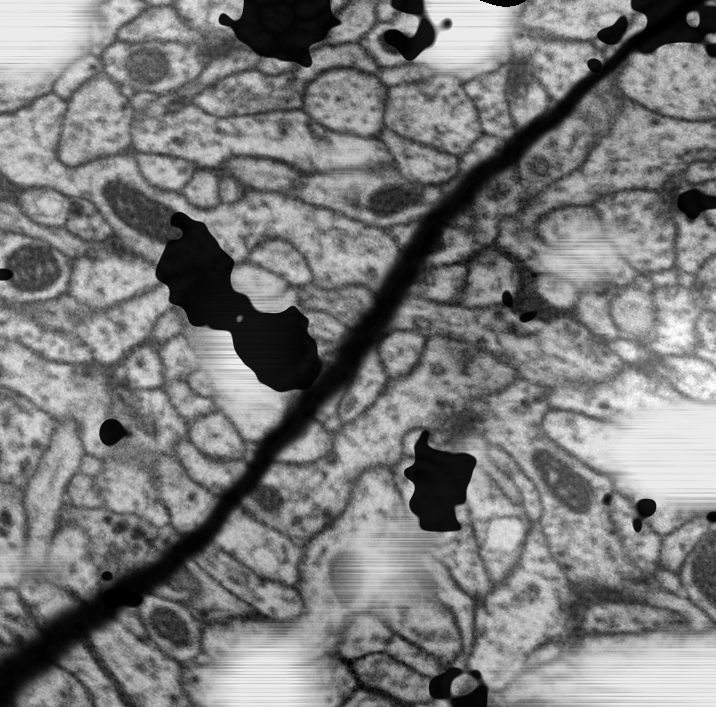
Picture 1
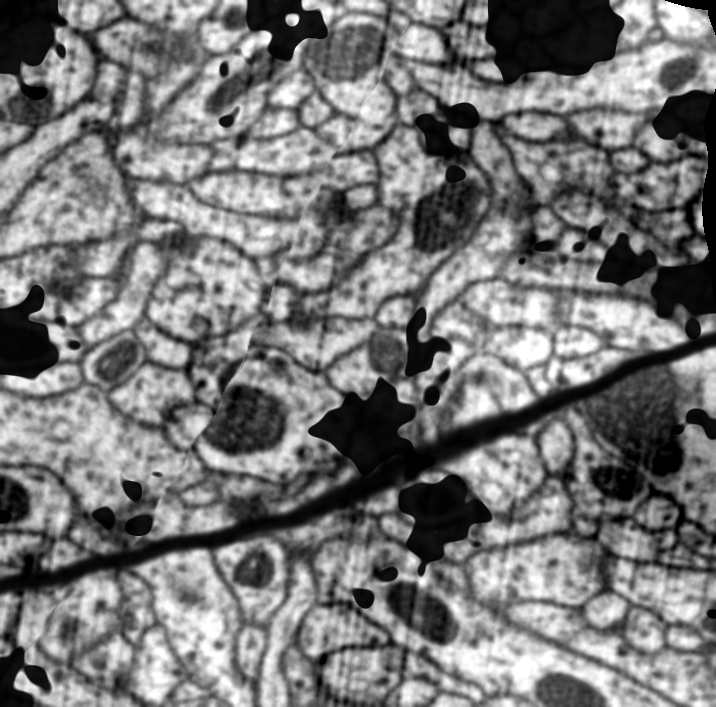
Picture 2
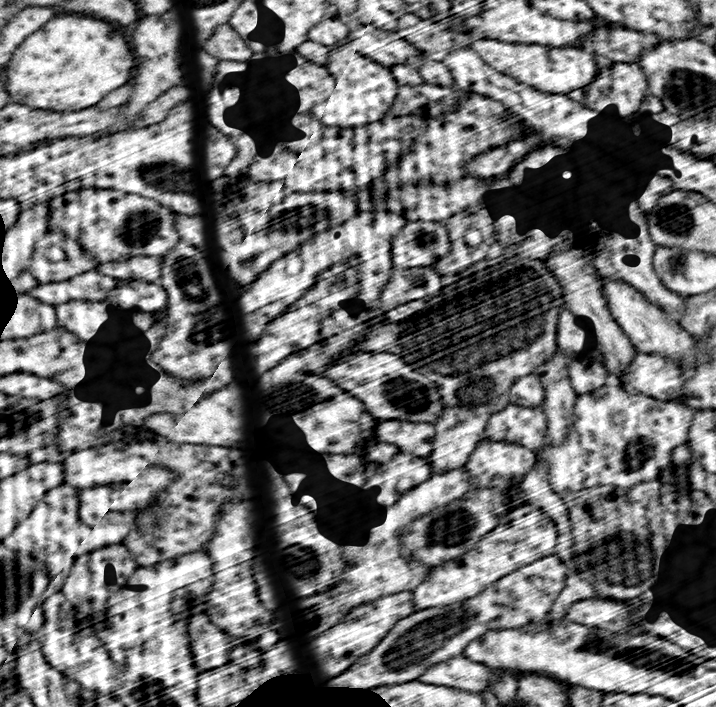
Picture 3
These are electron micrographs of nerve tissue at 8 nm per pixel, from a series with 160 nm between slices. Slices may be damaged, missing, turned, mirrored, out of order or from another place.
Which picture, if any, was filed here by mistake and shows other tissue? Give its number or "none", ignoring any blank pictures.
none

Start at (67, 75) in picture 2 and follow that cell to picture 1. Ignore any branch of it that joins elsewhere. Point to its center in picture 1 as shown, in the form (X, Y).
(673, 73)

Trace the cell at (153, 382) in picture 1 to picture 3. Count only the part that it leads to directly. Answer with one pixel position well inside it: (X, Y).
(586, 375)

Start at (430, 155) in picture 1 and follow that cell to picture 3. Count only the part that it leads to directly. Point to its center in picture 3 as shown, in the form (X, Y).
(274, 163)

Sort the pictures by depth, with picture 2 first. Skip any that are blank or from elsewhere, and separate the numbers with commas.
2, 3, 1

